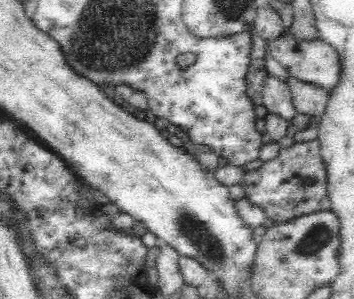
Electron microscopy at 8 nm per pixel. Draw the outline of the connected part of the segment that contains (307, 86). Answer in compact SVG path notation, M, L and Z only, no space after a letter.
M287 72L285 79L288 85L290 85L297 112L310 115L311 117L322 114L326 106L328 89L311 82L304 82Z

